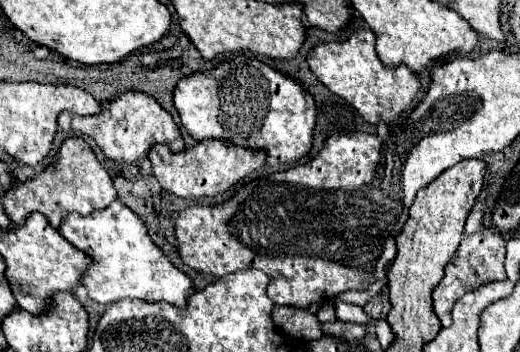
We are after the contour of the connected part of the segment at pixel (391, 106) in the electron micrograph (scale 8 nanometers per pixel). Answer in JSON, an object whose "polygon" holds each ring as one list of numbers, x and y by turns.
{"polygon":[[359,28,345,42,323,42,307,54,309,70,323,82,333,94,345,98,367,122,393,122,405,112,419,92,419,78,409,72,405,64,397,68,385,66,375,52,375,34,369,28]]}

